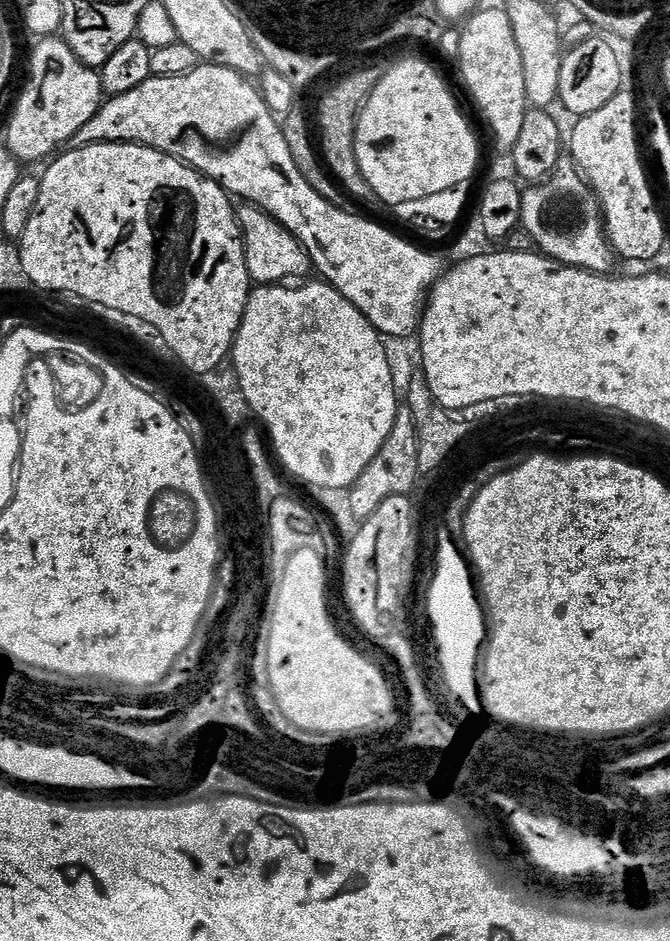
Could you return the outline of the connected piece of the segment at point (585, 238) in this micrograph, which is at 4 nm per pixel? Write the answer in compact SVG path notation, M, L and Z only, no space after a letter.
M561 162L543 184L533 184L524 192L520 223L523 231L528 231L529 238L537 244L533 245L541 256L548 256L572 268L585 268L587 272L608 274L613 271L614 253L612 245L608 243L608 234L604 230L604 215L600 209L600 199L589 188L588 181L571 163Z

